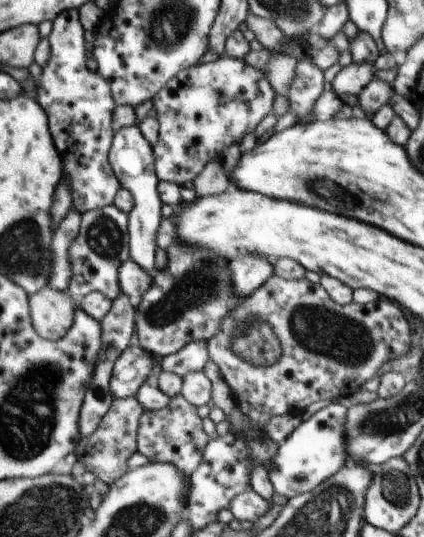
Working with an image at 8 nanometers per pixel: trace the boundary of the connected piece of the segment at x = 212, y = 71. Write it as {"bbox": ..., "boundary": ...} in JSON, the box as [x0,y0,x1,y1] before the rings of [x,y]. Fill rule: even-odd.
{"bbox":[152,55,275,187],"boundary":[[[227,55],[216,61],[195,64],[177,73],[152,99],[159,123],[159,141],[152,146],[159,181],[175,183],[180,187],[193,182],[211,159],[220,159],[223,149],[240,144],[245,135],[255,131],[255,127],[274,109],[275,95],[273,85],[263,71]]]}

